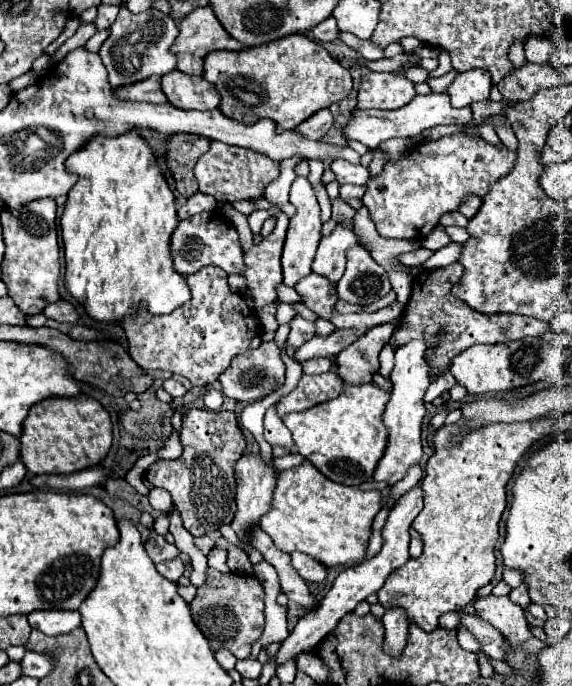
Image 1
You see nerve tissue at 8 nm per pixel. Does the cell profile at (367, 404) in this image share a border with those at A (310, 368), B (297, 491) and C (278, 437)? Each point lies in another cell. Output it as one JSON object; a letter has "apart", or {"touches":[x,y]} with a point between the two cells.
{"A":"apart","B":{"touches":[327,477]},"C":{"touches":[290,433]}}

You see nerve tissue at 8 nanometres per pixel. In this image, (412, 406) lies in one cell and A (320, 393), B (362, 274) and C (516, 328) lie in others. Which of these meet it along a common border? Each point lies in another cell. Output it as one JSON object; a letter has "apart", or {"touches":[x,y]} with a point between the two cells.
{"A":"apart","B":"apart","C":{"touches":[412,340]}}

